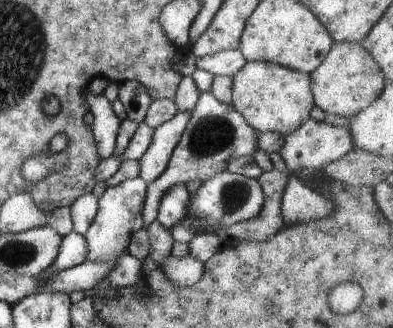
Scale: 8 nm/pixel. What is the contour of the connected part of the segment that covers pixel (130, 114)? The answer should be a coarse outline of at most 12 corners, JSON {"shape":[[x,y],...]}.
{"shape":[[136,81],[117,85],[128,120],[142,123],[152,102]]}

